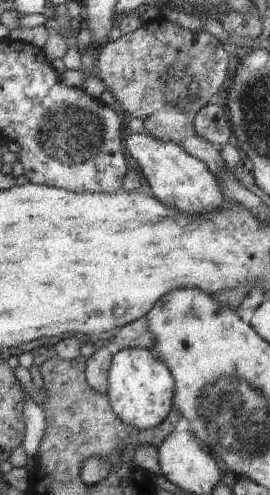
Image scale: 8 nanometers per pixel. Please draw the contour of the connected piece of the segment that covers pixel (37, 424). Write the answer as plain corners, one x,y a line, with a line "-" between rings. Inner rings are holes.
23,386
21,387
24,392
23,416
25,423
25,438
22,446
25,448
27,456
31,458
38,453
44,432
47,430
47,423
42,408
29,396
28,391

